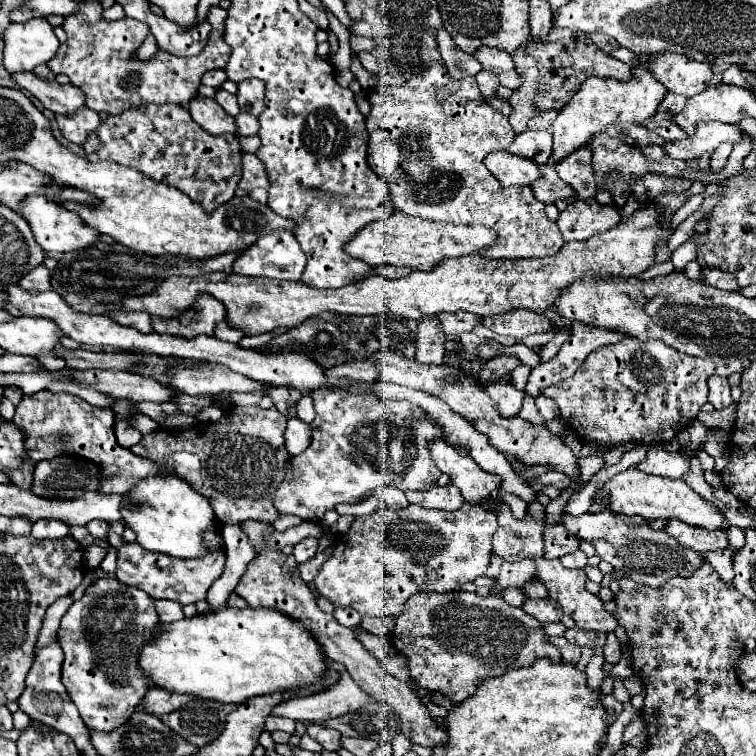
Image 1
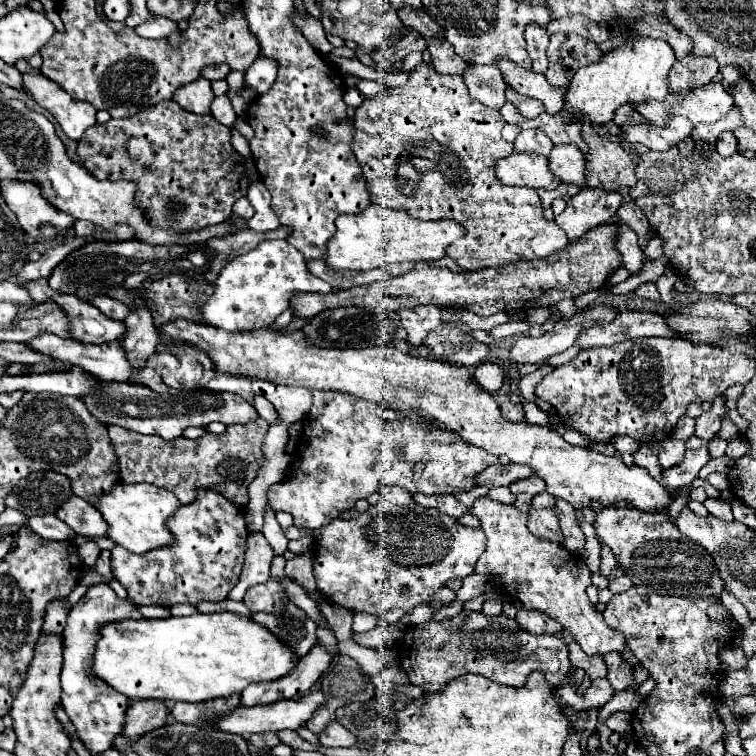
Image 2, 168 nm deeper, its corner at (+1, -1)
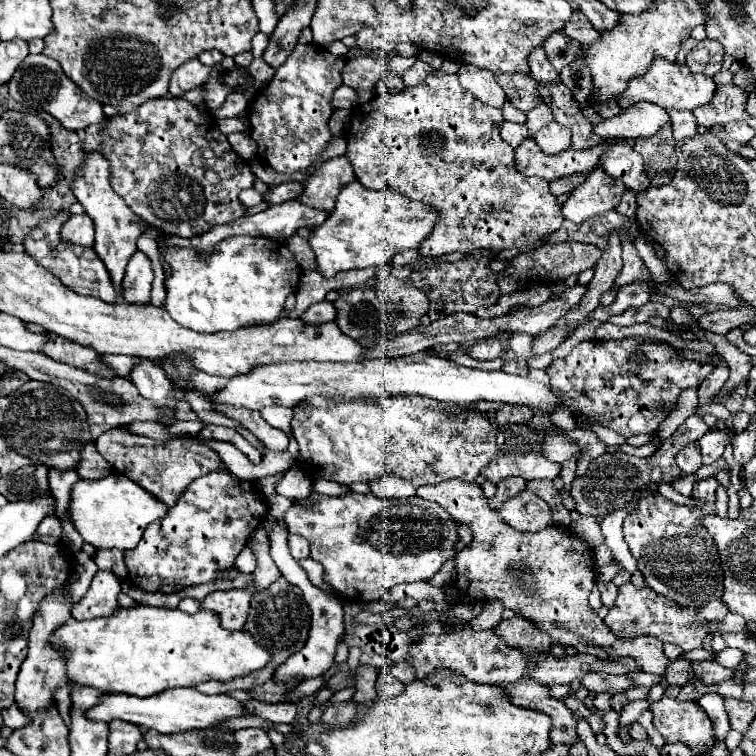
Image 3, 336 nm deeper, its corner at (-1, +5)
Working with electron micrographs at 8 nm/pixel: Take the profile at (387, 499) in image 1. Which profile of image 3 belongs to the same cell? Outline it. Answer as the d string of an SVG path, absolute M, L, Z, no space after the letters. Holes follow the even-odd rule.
M382 476L378 480L372 480L370 482L370 492L374 496L386 498L386 500L416 496L416 488L408 480L402 480L398 476Z

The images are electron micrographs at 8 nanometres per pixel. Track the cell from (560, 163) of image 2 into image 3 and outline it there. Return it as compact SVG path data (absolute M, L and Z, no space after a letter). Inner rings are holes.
M550 122L530 136L546 154L558 154L570 148L570 128L560 126L558 122Z

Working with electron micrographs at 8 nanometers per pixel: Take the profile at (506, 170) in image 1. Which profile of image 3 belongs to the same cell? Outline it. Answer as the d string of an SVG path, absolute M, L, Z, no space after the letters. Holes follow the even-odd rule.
M528 138L516 148L516 166L518 166L518 172L522 172L524 176L540 176L548 182L576 172L586 174L600 164L600 156L612 142L614 140L608 140L606 144L602 142L588 150L568 148L552 156L552 154L544 154L538 148L538 144L534 144L534 140Z

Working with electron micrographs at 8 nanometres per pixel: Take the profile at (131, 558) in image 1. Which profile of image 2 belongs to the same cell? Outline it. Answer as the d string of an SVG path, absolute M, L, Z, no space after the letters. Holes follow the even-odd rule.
M204 490L204 494L196 498L196 502L182 506L174 516L169 518L168 527L175 537L174 542L168 546L168 550L152 550L152 554L132 554L122 546L116 546L112 550L112 556L110 556L112 574L126 588L128 600L138 606L158 604L166 608L180 602L188 602L196 606L200 600L226 600L228 592L236 586L242 572L246 538L248 538L248 532L244 530L244 512L228 504L226 498L220 498L220 494L212 494L210 490Z

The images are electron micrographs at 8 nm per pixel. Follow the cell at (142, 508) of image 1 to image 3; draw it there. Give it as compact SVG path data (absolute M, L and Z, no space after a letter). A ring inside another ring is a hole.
M112 472L100 480L78 480L72 486L68 518L80 532L84 542L92 544L96 550L132 550L138 546L146 526L162 518L166 510L166 506L158 504L154 496L144 492L144 488L138 488L138 484L134 484L130 478Z

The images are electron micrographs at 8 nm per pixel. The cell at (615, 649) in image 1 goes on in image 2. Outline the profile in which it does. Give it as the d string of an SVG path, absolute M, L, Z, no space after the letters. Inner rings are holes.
M608 652L604 654L604 662L608 666L608 682L614 690L626 690L632 686L632 668L622 658L620 652Z

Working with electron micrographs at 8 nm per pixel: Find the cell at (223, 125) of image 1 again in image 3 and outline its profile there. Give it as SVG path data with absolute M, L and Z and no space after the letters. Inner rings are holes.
M196 58L180 64L172 76L170 76L170 84L168 84L168 92L178 96L178 94L184 94L192 88L198 88L204 84L206 76L210 76L210 68L204 66L202 62L198 62Z

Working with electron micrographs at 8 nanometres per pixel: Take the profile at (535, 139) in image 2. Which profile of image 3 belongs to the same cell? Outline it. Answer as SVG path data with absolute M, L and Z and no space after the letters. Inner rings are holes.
M540 102L540 104L536 104L536 106L528 112L526 126L528 126L530 132L536 132L536 128L542 128L542 126L544 126L546 122L550 122L550 120L552 120L550 108L548 108L544 102Z

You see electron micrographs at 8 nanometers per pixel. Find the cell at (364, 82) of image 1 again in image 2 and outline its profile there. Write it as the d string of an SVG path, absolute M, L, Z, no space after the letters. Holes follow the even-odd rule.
M298 16L298 18L296 18L296 26L300 26L300 30L304 30L308 42L310 42L314 48L318 48L318 52L322 52L322 54L332 52L334 46L326 40L326 32L322 30L322 24L320 24L316 18L312 18L312 16L302 18L302 16Z

